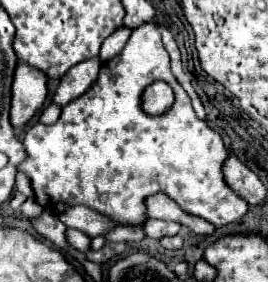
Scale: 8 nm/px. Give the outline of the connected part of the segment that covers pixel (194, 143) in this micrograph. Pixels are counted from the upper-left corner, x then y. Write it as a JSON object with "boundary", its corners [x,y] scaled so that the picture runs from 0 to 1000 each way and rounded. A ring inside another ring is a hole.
{"boundary":[[[575,85],[522,92],[507,113],[485,121],[455,184],[381,227],[373,270],[351,305],[231,383],[224,426],[209,440],[172,447],[134,433],[127,447],[112,447],[90,482],[90,525],[104,539],[104,560],[67,589],[67,603],[97,610],[97,624],[112,631],[134,716],[164,745],[209,759],[239,752],[261,730],[313,723],[358,752],[403,759],[448,794],[515,801],[530,794],[537,709],[575,681],[612,681],[646,699],[701,759],[761,773],[821,809],[858,787],[888,787],[933,738],[925,716],[910,716],[843,660],[828,582],[858,546],[836,525],[821,475],[806,475],[761,426],[731,418],[701,333],[634,255],[634,206]],[[582,284],[612,284],[649,319],[649,369],[604,411],[560,411],[522,376],[522,340],[537,312]]]}

